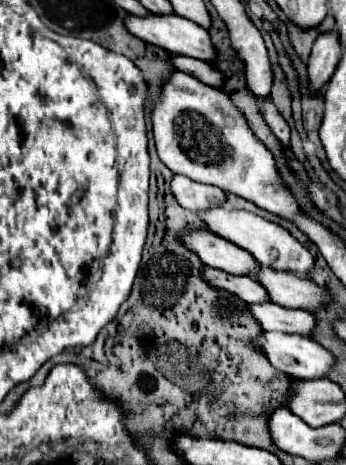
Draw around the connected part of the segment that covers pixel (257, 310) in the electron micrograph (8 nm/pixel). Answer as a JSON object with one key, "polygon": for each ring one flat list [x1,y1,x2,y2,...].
{"polygon":[[254,303,248,311,264,331,282,331,296,335,310,335,314,331,314,317,304,309,278,307,276,303]]}

